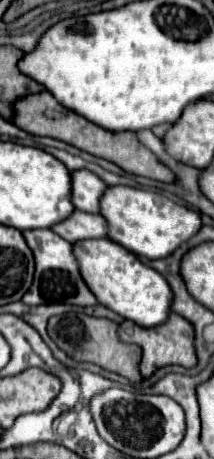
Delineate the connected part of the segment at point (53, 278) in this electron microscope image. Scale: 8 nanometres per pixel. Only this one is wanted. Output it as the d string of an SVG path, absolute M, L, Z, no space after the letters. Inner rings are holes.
M24 230L22 234L24 234L24 238L34 254L34 262L36 262L34 282L22 298L24 304L30 304L30 306L56 304L56 302L74 304L74 306L94 306L96 304L94 294L88 290L86 282L80 276L70 242L66 242L64 238L60 238L52 230Z

